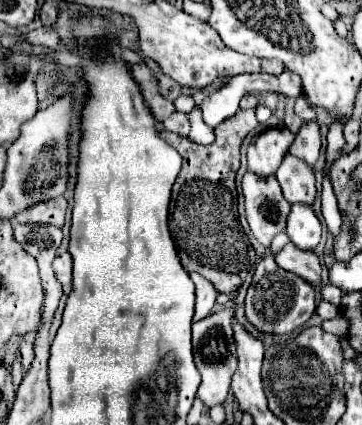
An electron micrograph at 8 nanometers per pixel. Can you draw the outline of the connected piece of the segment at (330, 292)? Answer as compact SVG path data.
M327 283L327 285L321 285L321 297L325 299L325 301L329 301L329 303L333 303L333 305L341 305L341 297L343 297L343 291L339 289L339 287L335 287L335 285L331 285L331 283Z

